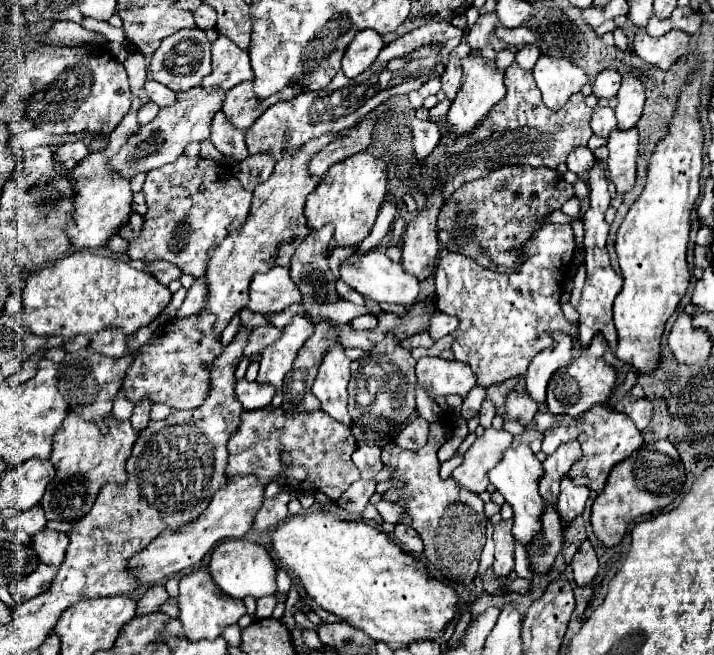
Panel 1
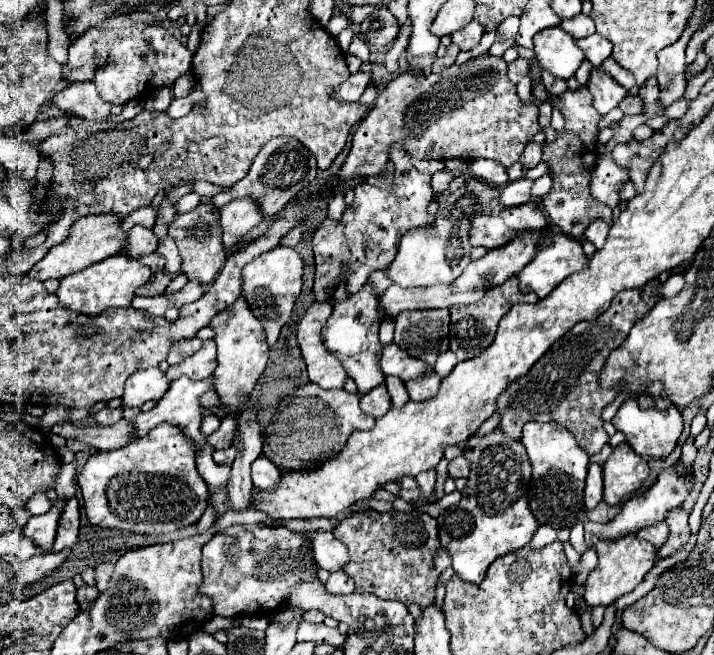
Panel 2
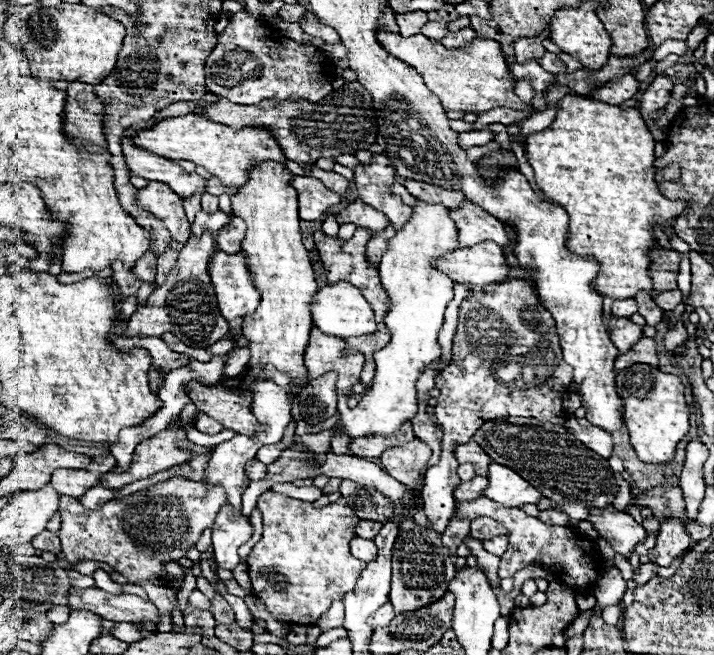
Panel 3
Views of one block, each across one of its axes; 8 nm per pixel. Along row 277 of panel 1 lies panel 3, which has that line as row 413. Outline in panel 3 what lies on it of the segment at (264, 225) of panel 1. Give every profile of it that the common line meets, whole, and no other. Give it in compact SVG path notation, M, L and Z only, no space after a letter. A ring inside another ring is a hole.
M242 370L238 376L232 376L232 378L224 376L214 386L206 386L202 382L190 382L186 392L192 398L192 402L198 406L200 412L204 412L206 416L212 416L214 420L218 420L224 428L234 430L234 432L244 434L244 436L254 436L256 430L258 430L258 420L254 418L252 408L250 408L250 404L252 404L252 392L250 392L252 378L246 372L248 370Z

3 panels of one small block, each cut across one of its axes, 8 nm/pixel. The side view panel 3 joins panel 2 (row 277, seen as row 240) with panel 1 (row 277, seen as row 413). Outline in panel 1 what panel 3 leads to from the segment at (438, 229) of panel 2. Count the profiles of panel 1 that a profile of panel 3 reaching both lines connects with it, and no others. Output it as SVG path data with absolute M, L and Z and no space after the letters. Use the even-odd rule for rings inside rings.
M366 252L356 264L342 264L340 266L340 279L348 286L352 286L356 292L360 292L364 298L374 302L388 302L388 304L404 304L412 306L418 300L418 280L412 274L406 274L402 270L402 264L392 262L384 252Z

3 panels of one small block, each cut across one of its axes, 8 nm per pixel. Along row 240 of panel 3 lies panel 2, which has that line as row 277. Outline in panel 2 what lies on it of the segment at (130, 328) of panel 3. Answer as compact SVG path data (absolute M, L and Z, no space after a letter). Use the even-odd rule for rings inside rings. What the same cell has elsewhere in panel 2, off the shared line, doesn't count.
M200 204L198 208L174 216L172 224L168 226L168 234L174 238L180 258L182 258L182 272L188 276L188 280L198 280L200 284L212 284L220 268L226 260L226 248L222 244L222 228L220 228L220 214L210 204Z

